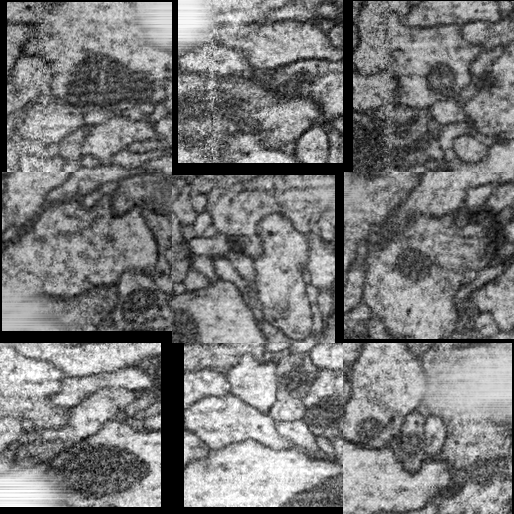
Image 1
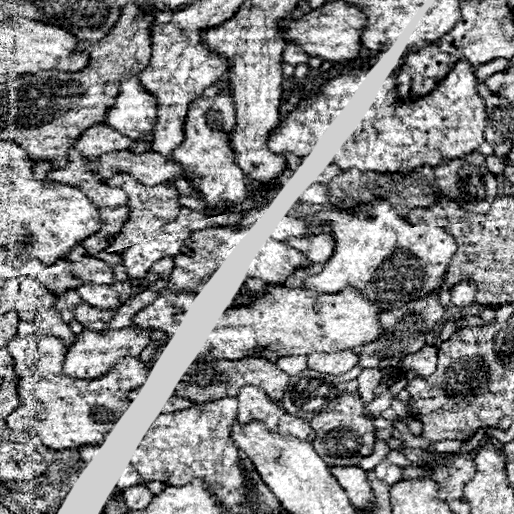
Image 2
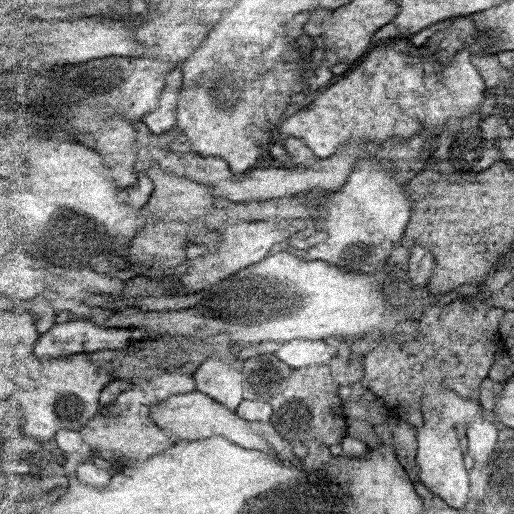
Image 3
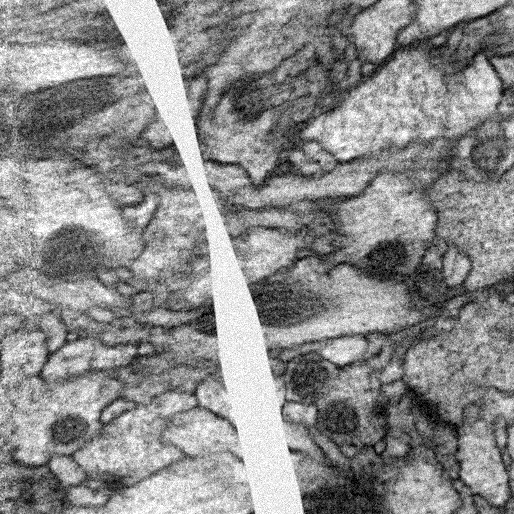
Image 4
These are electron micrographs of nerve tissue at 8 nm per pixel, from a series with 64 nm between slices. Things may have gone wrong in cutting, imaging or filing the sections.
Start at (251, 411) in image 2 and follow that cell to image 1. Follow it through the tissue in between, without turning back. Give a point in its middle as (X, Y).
(254, 382)

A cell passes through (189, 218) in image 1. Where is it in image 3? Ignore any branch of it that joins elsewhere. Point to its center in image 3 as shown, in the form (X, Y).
(339, 368)

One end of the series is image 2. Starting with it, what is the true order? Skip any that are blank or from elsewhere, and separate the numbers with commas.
2, 4, 3, 1

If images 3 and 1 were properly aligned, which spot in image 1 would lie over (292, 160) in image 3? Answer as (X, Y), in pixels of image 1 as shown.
(479, 334)

